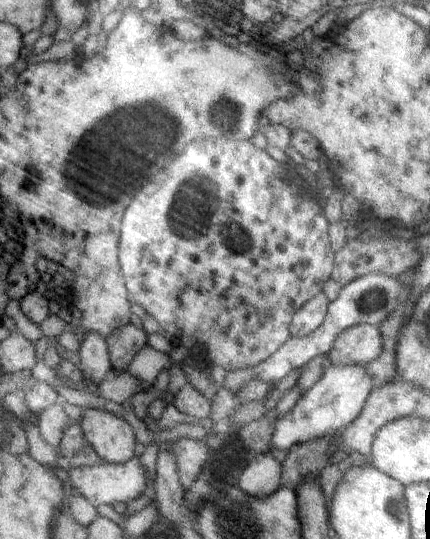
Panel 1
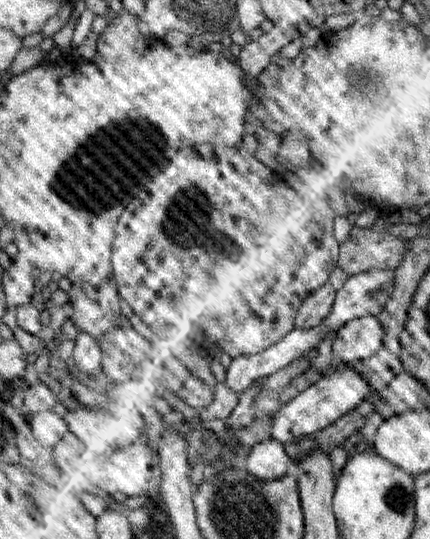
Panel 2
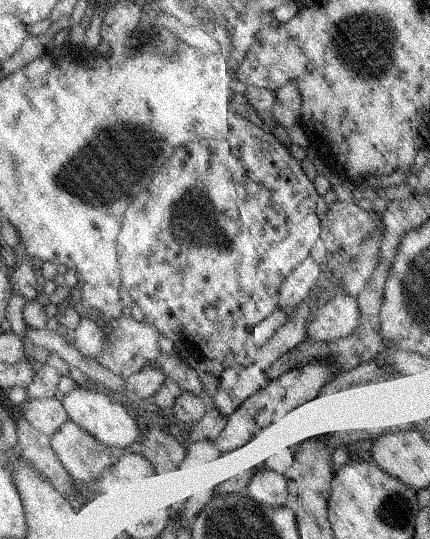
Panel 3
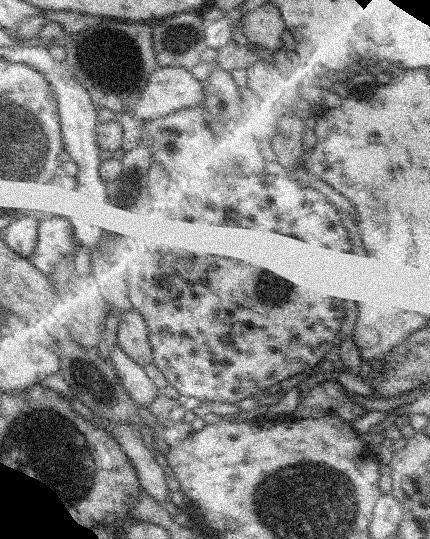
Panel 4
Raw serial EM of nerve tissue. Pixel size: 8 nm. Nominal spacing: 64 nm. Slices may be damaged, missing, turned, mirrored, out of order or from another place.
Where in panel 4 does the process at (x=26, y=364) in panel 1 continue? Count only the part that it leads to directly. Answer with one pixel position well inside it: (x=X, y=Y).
(x=263, y=26)

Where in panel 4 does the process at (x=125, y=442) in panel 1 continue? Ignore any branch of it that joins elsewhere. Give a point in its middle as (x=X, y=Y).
(x=167, y=90)

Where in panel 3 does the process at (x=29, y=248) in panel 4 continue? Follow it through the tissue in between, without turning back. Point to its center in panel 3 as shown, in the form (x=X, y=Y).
(x=269, y=487)

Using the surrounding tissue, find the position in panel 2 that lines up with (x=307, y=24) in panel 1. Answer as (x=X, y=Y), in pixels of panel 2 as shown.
(x=301, y=32)

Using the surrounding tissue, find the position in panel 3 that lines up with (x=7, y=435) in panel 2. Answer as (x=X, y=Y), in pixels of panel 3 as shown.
(x=8, y=425)

